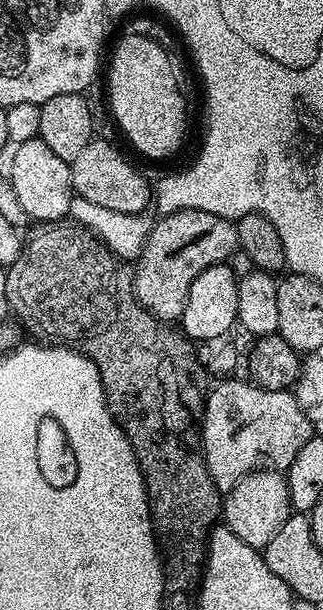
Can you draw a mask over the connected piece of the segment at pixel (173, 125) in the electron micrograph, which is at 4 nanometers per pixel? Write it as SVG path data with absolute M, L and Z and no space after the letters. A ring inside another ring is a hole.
M130 31L124 33L111 53L111 66L105 69L111 113L137 152L147 157L171 157L182 147L187 133L187 101L179 90L176 66L153 39Z

